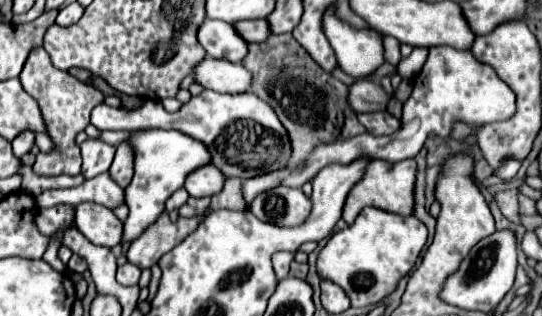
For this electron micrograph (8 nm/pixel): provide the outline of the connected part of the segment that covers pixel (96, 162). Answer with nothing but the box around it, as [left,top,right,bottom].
[81,138,115,178]

